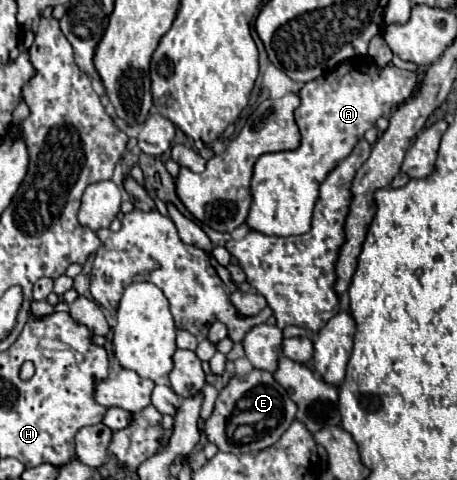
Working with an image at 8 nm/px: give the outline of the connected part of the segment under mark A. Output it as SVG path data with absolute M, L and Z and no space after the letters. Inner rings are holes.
M370 57L344 61L334 71L304 83L298 91L300 107L296 109L296 125L302 137L300 147L258 157L252 177L252 207L248 215L250 229L278 237L308 233L320 183L344 157L352 153L354 145L380 117L388 119L392 109L414 95L416 85L416 73L402 71L392 63L378 67Z

